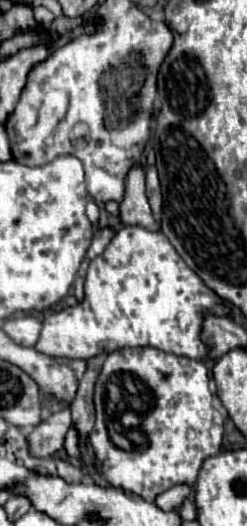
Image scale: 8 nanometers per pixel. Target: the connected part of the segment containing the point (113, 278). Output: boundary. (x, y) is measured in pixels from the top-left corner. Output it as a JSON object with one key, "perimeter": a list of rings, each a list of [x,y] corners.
{"perimeter":[[[123,226],[109,242],[103,254],[91,260],[85,276],[85,298],[73,308],[55,312],[43,320],[43,330],[37,350],[43,354],[55,354],[61,358],[95,358],[99,354],[111,354],[125,346],[153,346],[163,352],[179,354],[193,360],[207,360],[209,346],[201,340],[203,322],[207,316],[227,316],[225,302],[205,286],[205,282],[183,262],[171,242],[161,232],[149,232],[141,226]]]}

